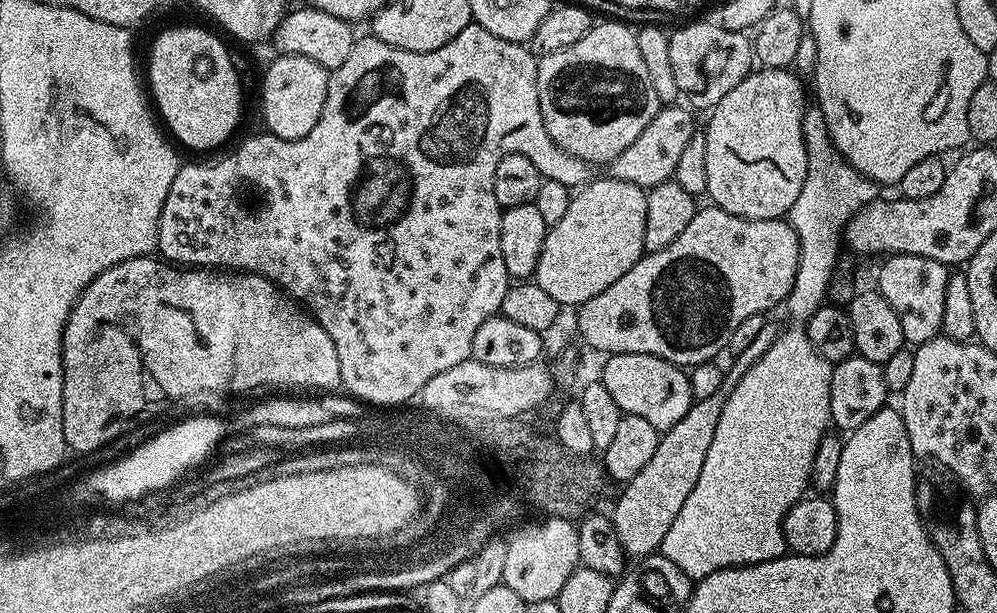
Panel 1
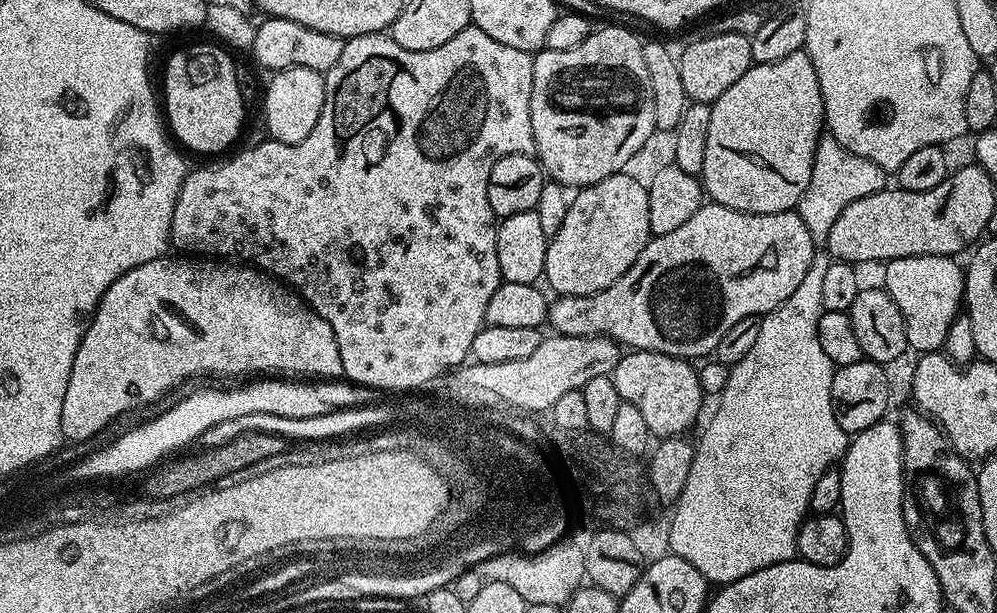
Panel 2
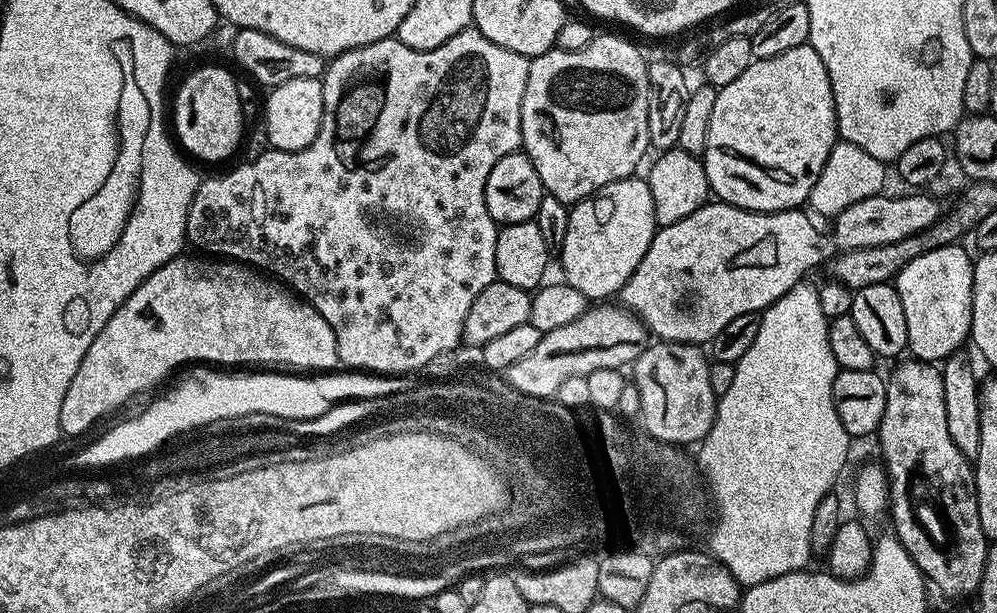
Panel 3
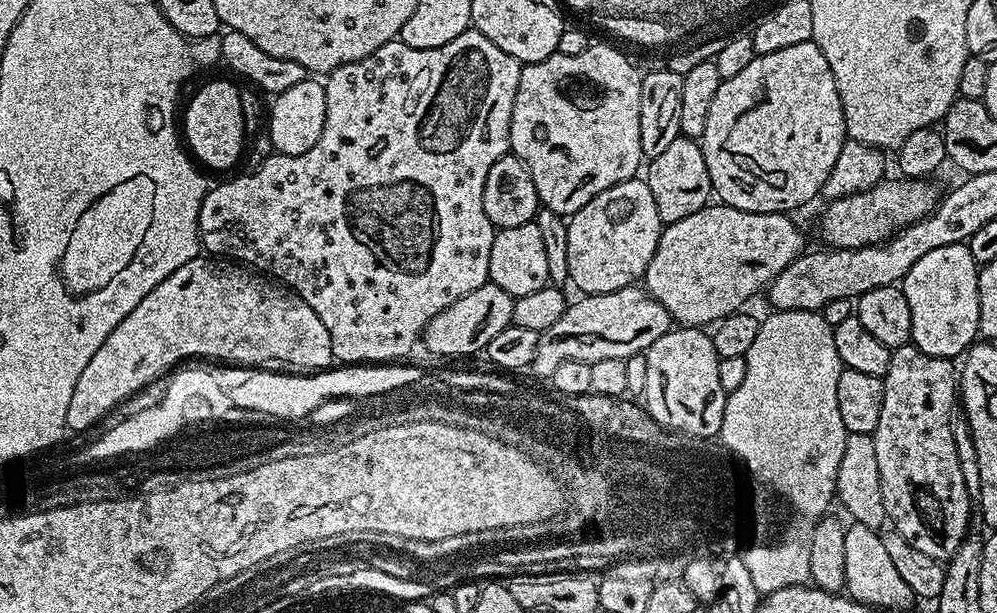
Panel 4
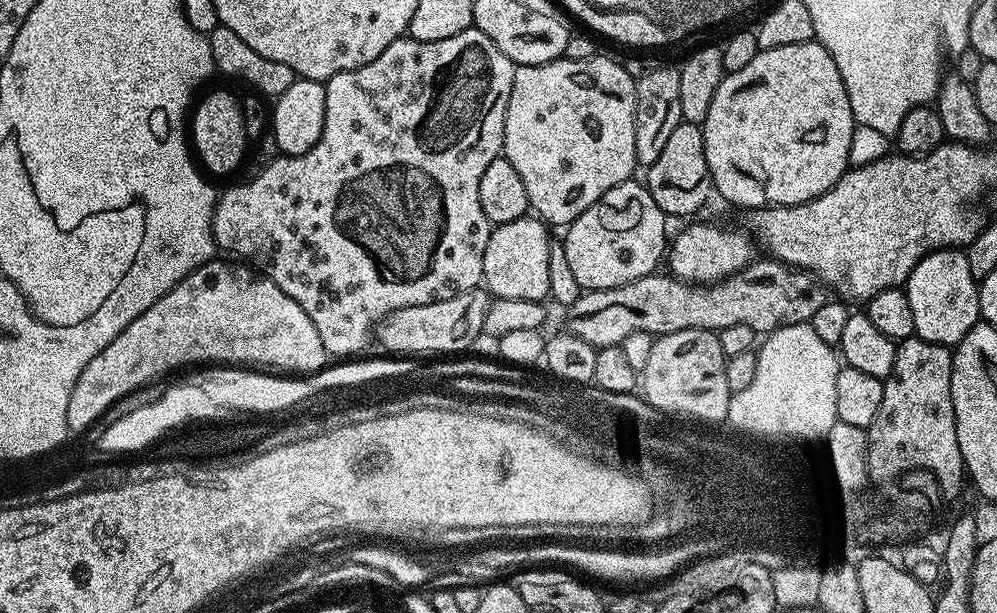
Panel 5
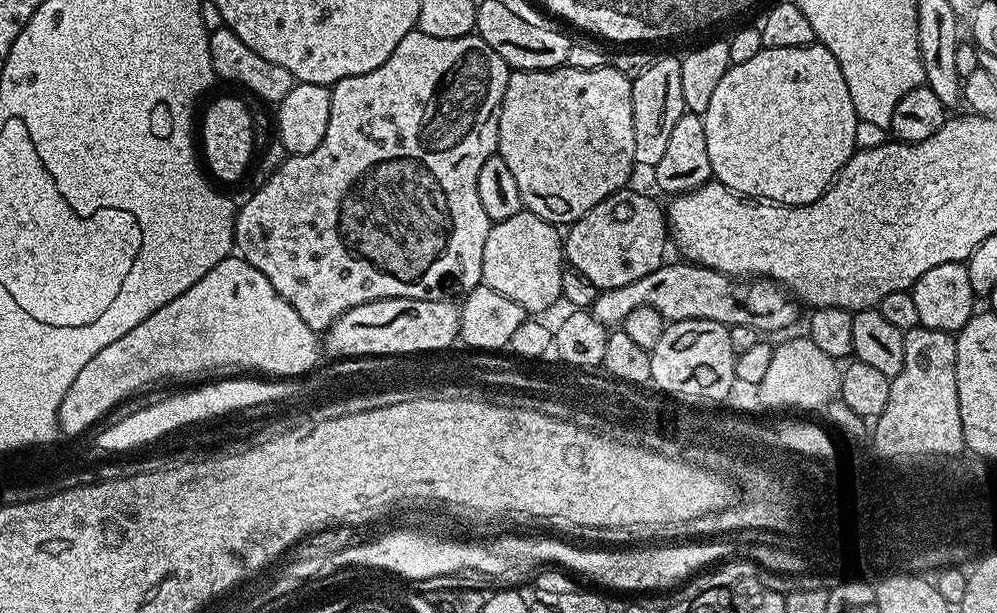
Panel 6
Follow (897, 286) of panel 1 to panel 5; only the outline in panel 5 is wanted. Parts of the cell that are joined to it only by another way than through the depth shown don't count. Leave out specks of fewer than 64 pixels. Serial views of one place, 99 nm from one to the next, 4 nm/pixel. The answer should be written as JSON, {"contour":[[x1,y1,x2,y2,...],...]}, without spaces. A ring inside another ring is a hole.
{"contour":[[937,248,923,256,908,276,906,291,914,314,914,333,926,342,954,346,981,319,978,281,970,274,967,255,955,248]]}

